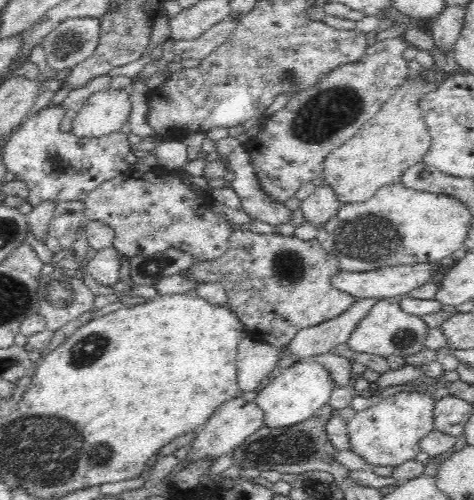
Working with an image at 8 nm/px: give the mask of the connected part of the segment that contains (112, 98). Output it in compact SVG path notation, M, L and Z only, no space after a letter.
M108 88L93 93L73 119L71 132L79 137L104 137L121 131L131 113L129 97L125 89Z

